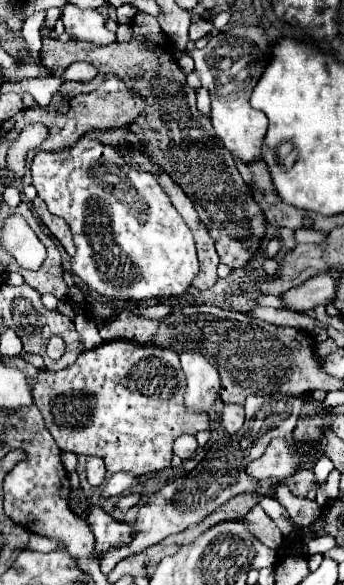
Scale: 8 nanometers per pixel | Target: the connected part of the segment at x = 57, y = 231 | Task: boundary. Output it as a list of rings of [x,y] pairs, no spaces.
[[[36,197],[36,199],[32,201],[32,205],[34,205],[34,211],[38,213],[38,217],[44,221],[44,225],[50,229],[50,233],[62,243],[62,247],[66,249],[66,253],[72,257],[74,251],[76,251],[76,247],[74,247],[74,241],[72,241],[72,235],[70,235],[70,227],[64,223],[64,219],[54,217],[54,215],[46,209],[46,205],[44,205],[44,201],[42,201],[40,197]]]

